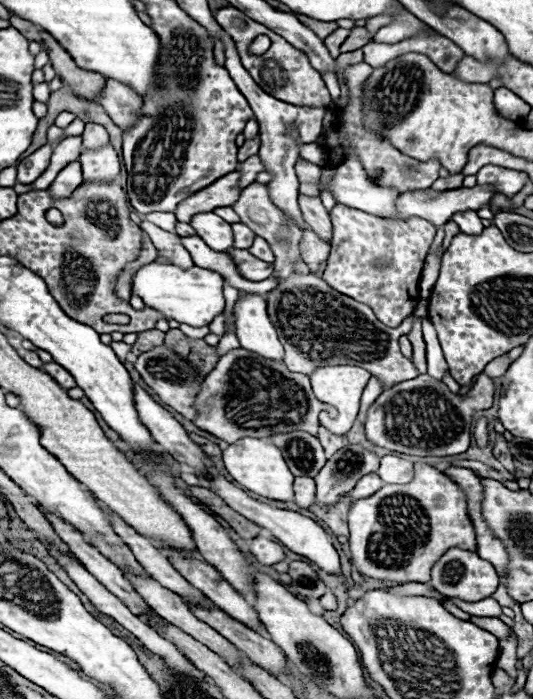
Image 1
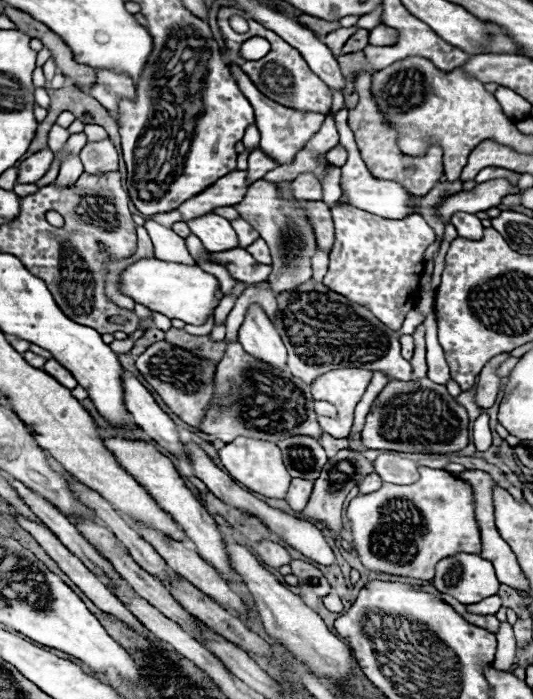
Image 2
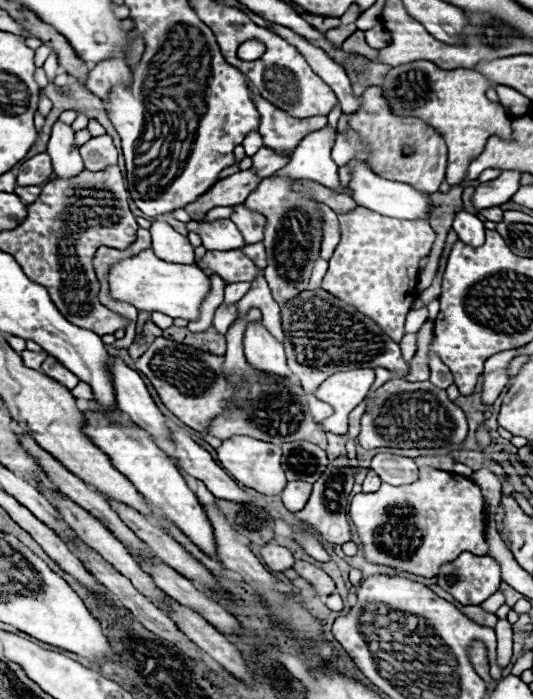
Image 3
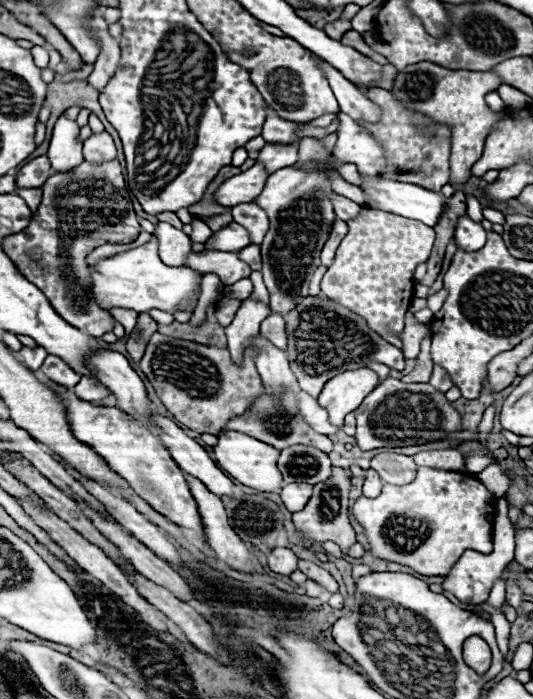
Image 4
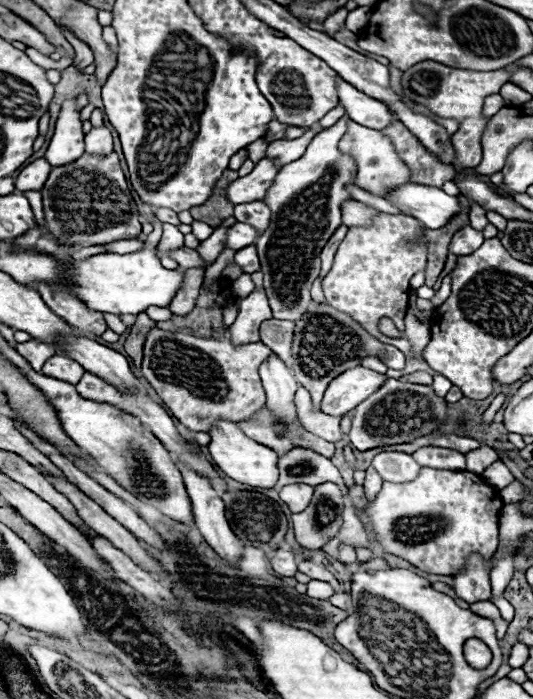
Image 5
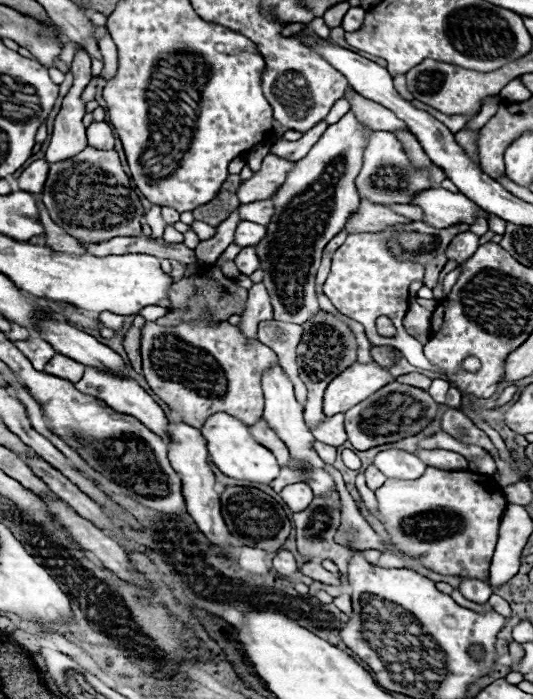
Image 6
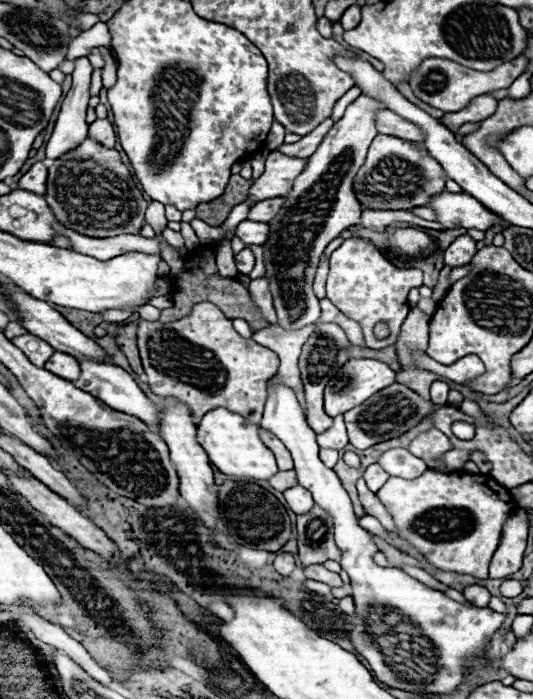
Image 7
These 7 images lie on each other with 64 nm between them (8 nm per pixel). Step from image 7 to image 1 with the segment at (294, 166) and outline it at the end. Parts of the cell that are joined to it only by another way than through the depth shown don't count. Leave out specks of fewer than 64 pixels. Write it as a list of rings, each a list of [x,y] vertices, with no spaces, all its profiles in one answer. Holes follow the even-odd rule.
[[[238,172],[218,178],[216,182],[212,182],[212,186],[206,186],[204,190],[192,194],[192,198],[180,202],[180,206],[176,208],[176,218],[180,222],[190,222],[194,214],[210,212],[222,206],[232,206],[242,192],[242,188],[238,186],[238,180],[240,180]]]

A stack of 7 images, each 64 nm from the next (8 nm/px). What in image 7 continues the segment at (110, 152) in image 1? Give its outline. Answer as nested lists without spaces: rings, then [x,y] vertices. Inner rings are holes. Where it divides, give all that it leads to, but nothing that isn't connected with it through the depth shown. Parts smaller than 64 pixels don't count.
[[[94,120],[92,124],[90,124],[90,130],[88,130],[88,134],[90,134],[90,138],[96,138],[100,144],[104,144],[104,146],[108,146],[108,148],[114,148],[114,144],[116,144],[116,132],[114,132],[114,126],[112,126],[112,122],[110,120]]]

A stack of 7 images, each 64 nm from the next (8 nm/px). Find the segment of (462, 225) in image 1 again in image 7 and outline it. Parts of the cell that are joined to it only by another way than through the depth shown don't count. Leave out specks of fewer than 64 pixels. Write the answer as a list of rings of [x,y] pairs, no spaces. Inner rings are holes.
[[[464,234],[448,246],[448,250],[444,254],[444,264],[452,266],[452,268],[460,268],[460,266],[470,264],[474,254],[476,254],[476,242]]]

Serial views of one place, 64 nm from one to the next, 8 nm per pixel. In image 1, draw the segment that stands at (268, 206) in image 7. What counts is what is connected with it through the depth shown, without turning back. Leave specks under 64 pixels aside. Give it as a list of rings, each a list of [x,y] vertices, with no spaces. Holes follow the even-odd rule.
[[[236,222],[232,224],[232,230],[234,230],[234,246],[240,248],[240,250],[246,250],[248,246],[252,246],[256,234],[242,222]]]

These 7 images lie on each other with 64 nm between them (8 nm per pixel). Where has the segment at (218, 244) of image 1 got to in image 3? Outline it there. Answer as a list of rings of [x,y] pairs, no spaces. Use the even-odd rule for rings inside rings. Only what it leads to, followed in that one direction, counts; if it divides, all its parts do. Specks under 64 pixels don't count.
[[[218,220],[218,222],[188,222],[186,224],[188,232],[198,232],[204,238],[204,248],[206,250],[240,250],[246,246],[244,236],[236,228],[234,222],[230,220]]]

